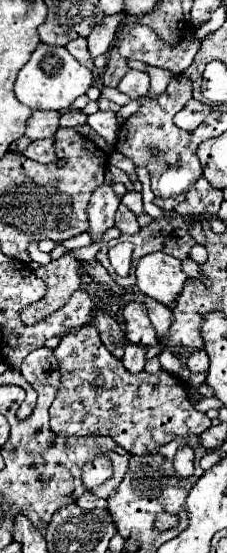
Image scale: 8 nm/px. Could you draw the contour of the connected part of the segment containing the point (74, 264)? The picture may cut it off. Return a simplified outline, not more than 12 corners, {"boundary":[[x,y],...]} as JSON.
{"boundary":[[73,253],[39,267],[47,295],[21,311],[25,325],[59,311],[81,287]]}

